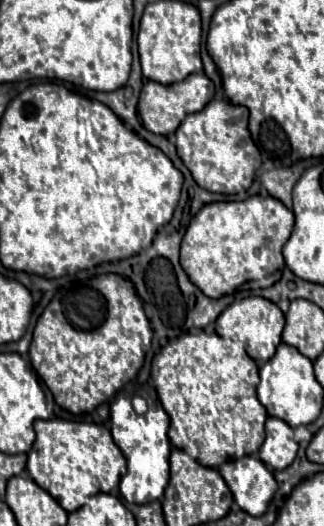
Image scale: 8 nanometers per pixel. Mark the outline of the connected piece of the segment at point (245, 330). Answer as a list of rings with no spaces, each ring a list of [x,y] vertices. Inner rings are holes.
[[[247,297],[247,299],[241,299],[241,301],[235,301],[233,305],[229,305],[221,315],[219,319],[215,321],[215,331],[217,335],[225,337],[225,339],[237,339],[237,341],[243,341],[245,343],[245,349],[249,353],[249,357],[263,365],[265,361],[269,361],[273,355],[275,355],[275,349],[279,347],[281,343],[281,331],[283,331],[283,313],[281,309],[263,299],[263,297]]]

